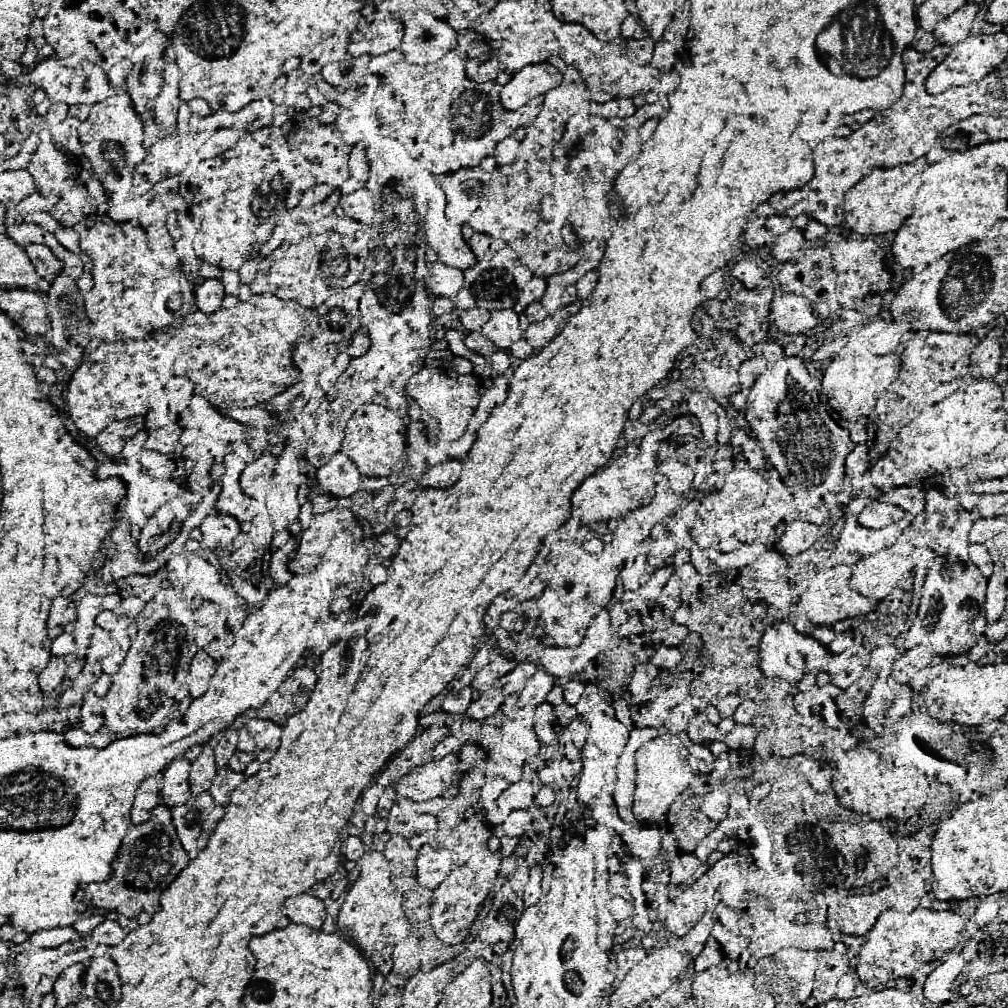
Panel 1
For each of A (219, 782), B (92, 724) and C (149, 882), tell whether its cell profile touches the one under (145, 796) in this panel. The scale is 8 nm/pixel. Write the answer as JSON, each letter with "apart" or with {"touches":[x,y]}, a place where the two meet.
{"A":"apart","B":"apart","C":{"touches":[147,816]}}

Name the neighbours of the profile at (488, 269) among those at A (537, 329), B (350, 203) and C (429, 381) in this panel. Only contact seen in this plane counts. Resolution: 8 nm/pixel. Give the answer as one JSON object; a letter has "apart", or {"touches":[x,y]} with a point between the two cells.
{"A":"apart","B":"apart","C":"apart"}

